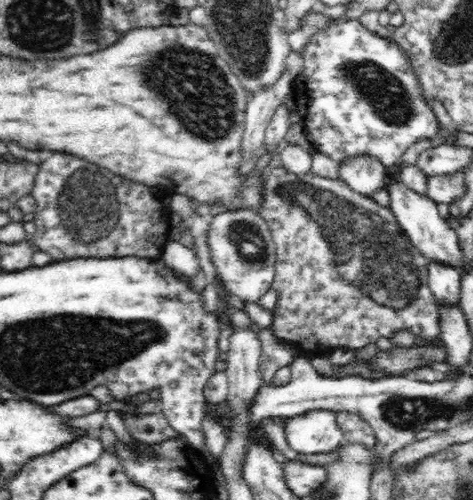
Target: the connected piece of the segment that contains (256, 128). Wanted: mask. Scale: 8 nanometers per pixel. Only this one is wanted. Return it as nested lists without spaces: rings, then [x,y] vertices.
[[[287,69],[271,86],[258,90],[258,94],[250,97],[245,108],[245,124],[243,126],[243,139],[241,142],[242,156],[246,162],[251,158],[254,151],[264,144],[266,130],[274,112],[278,106],[283,105],[285,96],[292,88],[291,75]]]

